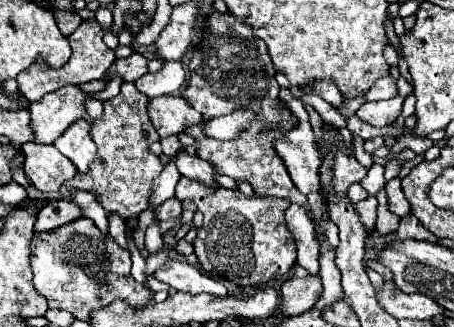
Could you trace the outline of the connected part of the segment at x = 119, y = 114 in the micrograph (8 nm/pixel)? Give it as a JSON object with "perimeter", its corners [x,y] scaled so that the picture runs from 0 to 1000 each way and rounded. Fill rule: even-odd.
{"perimeter":[[[275,251],[253,300],[227,312],[227,355],[200,373],[200,422],[214,440],[214,483],[200,495],[192,532],[165,532],[165,544],[139,563],[139,606],[156,606],[156,575],[196,581],[222,599],[231,648],[258,648],[271,667],[302,661],[324,636],[333,557],[359,520],[355,489],[328,465],[328,440],[346,434],[350,410],[333,391],[324,312],[328,300],[315,294],[293,251]]]}

